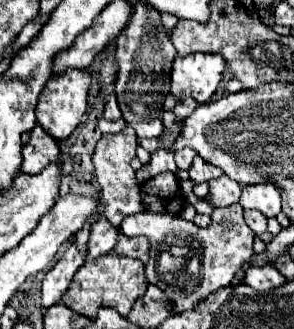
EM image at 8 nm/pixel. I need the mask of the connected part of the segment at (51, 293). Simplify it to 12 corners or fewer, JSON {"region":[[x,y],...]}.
{"region":[[75,239],[43,279],[43,309],[61,301],[87,251]]}

